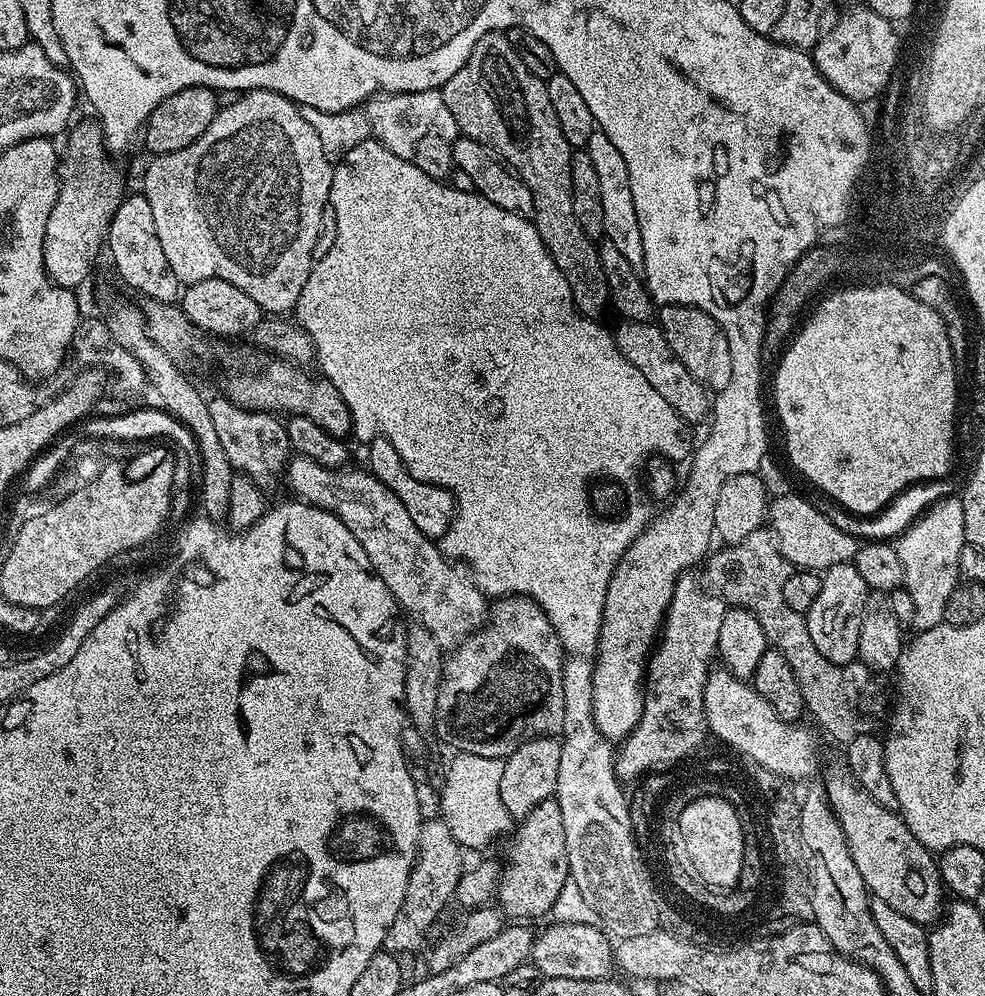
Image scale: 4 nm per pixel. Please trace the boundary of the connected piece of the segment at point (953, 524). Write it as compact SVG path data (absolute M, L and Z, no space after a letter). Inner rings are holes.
M945 498L932 504L895 541L898 559L904 567L902 587L908 591L911 601L914 602L911 627L916 632L925 632L944 623L946 601L962 580L960 559L965 543L964 515L959 498Z

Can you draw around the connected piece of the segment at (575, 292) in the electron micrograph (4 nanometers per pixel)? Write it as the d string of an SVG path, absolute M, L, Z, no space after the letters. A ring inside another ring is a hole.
M487 32L478 38L462 70L445 82L442 91L461 133L488 149L526 182L530 198L534 198L531 221L550 258L554 258L558 270L570 282L570 294L578 310L584 316L600 318L610 308L606 274L602 274L599 247L582 234L574 218L570 174L574 149L566 142L562 126L558 126L558 114L550 106L547 83L534 78L522 66L504 32Z

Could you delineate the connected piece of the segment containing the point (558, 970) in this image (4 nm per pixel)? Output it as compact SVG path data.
M549 923L549 928L539 929L531 948L530 963L538 968L544 978L570 978L589 976L609 979L614 972L614 944L609 933L597 925Z

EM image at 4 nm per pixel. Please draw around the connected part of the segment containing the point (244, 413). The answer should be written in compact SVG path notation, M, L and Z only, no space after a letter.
M227 398L219 399L209 399L210 418L226 450L226 458L230 458L232 469L251 478L259 488L271 490L278 487L285 479L288 462L293 455L285 421L271 412L246 410Z

